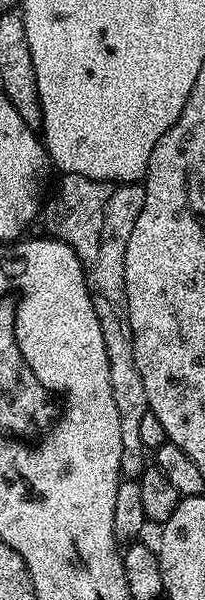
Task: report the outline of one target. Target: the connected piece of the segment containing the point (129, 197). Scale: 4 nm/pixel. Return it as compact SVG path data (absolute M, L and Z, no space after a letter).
M74 173L60 178L57 190L44 202L43 221L48 236L58 237L79 255L85 272L85 282L95 303L95 315L99 315L99 327L103 327L103 343L107 343L107 359L111 367L111 391L115 391L115 407L119 407L119 435L123 438L121 471L126 478L141 476L147 464L147 450L139 439L139 419L149 412L147 391L143 387L143 375L135 367L135 343L131 335L131 319L125 294L125 256L127 239L131 239L131 227L139 219L143 207L145 186L123 181L96 181Z

